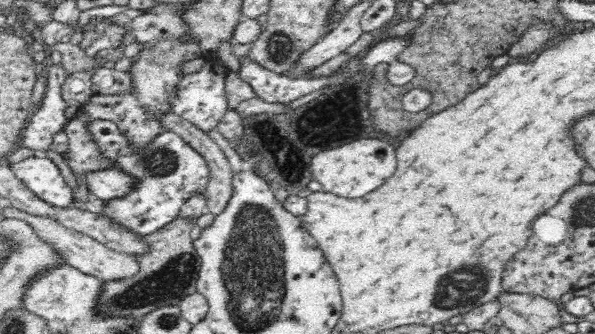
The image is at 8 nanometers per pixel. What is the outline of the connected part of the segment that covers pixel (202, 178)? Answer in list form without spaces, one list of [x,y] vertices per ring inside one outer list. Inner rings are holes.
[[[92,120],[89,130],[92,131],[100,152],[104,152],[108,159],[118,160],[118,169],[140,181],[132,194],[108,201],[102,212],[104,217],[126,225],[126,229],[132,229],[142,236],[156,233],[182,215],[181,207],[187,198],[206,191],[210,175],[206,160],[174,131],[160,133],[137,157],[131,157],[126,150],[124,136],[115,122]]]

